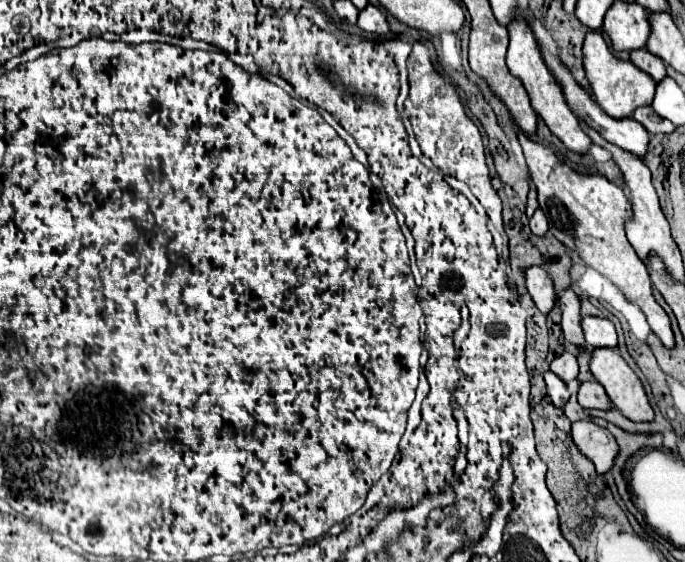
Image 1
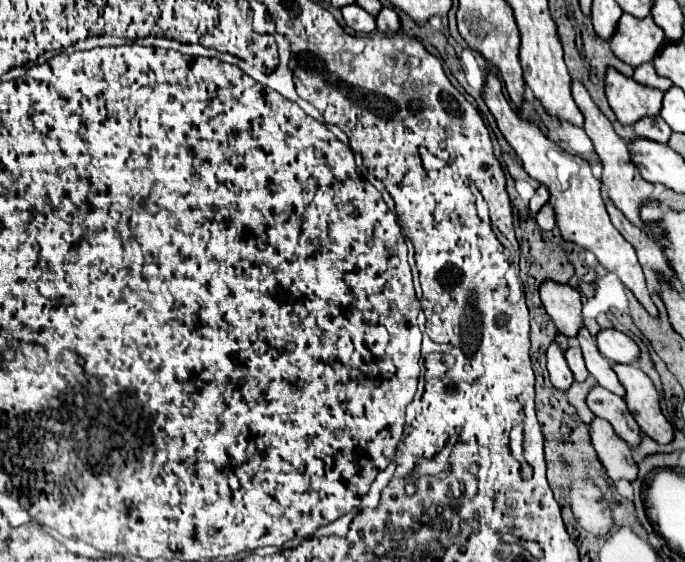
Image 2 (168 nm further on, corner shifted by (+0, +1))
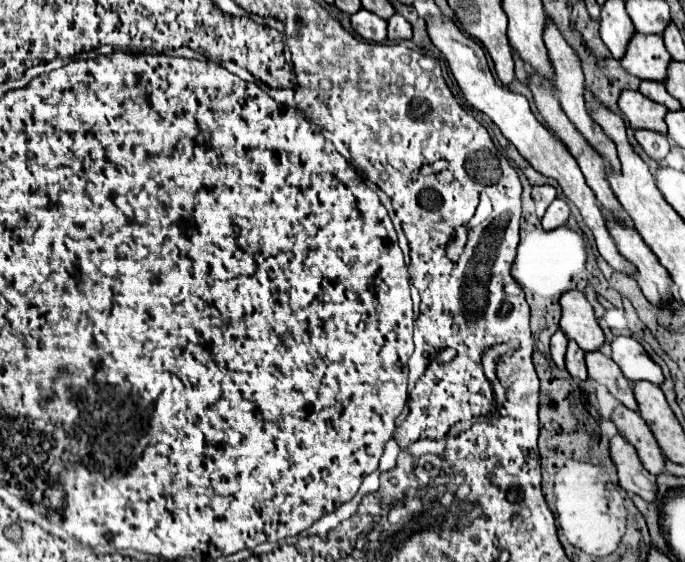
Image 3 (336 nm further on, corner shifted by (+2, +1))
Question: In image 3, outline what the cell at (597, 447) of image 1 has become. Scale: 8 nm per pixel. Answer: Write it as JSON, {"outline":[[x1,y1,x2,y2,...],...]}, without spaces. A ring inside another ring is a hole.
{"outline":[[615,434,609,440,609,452,613,464,617,466,619,486,625,488,627,492,639,494,647,502,655,500,655,492,657,492,655,476,649,470,645,470,635,448,623,436]]}

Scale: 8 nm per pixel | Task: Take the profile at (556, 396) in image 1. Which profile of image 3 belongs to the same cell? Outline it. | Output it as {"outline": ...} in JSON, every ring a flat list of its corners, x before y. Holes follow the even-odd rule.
{"outline":[[557,330,551,336,551,360,557,364,559,370,565,370,565,348,567,348,565,334,561,330]]}

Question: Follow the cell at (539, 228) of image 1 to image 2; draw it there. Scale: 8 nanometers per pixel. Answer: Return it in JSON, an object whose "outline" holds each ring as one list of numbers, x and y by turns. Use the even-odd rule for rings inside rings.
{"outline":[[545,204,539,214,537,214,537,224,541,230,553,230,557,226,557,220,555,220,555,212,553,212,553,206,551,204]]}

